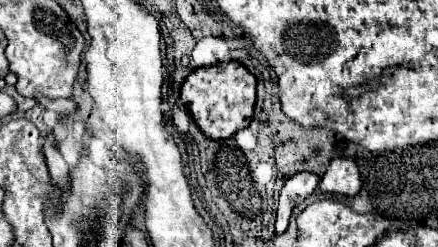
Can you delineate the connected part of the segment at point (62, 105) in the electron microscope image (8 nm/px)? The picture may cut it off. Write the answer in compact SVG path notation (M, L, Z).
M58 98L58 100L52 100L52 102L48 104L48 108L46 108L46 110L56 110L58 114L68 114L68 116L72 116L72 114L74 114L74 110L76 110L76 104L74 104L72 100Z

